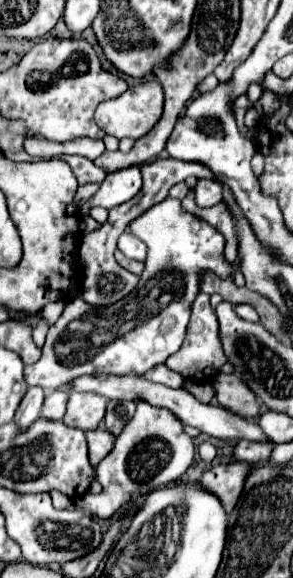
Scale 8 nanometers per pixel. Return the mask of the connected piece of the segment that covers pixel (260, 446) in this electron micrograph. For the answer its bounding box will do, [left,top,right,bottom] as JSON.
[233,441,273,463]

